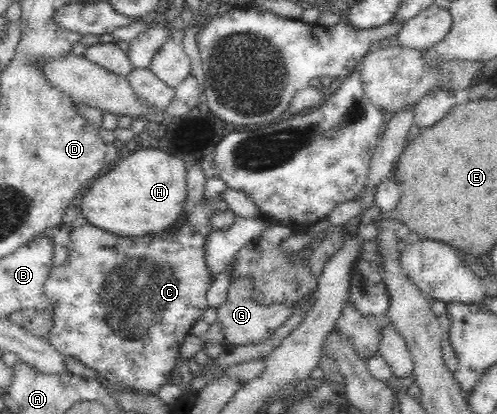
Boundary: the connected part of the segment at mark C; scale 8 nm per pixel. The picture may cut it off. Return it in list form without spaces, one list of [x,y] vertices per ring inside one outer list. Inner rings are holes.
[[[204,200],[204,202],[201,201],[194,208],[194,212],[188,215],[188,218],[184,222],[178,222],[177,230],[169,229],[165,230],[164,233],[144,234],[138,237],[118,236],[90,224],[86,224],[82,228],[76,228],[76,232],[72,234],[72,242],[70,242],[70,252],[68,251],[67,259],[62,266],[52,269],[43,288],[48,300],[53,304],[53,309],[51,310],[53,314],[53,326],[47,337],[52,346],[60,354],[73,356],[82,362],[84,366],[93,368],[101,378],[109,380],[114,386],[129,388],[130,390],[141,390],[148,394],[157,394],[158,388],[162,384],[166,384],[166,380],[170,378],[170,370],[174,368],[176,359],[179,358],[178,348],[180,348],[182,340],[190,332],[190,326],[197,320],[202,319],[202,314],[209,307],[207,303],[207,291],[211,284],[211,275],[208,267],[206,267],[206,263],[204,263],[204,240],[210,234],[210,230],[213,230],[212,225],[210,225],[212,214],[218,211],[227,211],[228,208],[227,203],[222,200]]]

